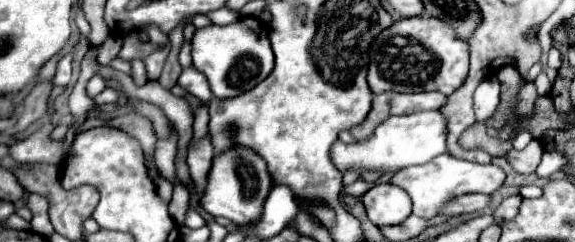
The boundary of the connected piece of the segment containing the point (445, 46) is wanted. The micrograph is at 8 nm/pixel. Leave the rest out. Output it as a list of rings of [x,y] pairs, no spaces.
[[[414,16],[402,18],[386,28],[370,46],[368,84],[374,94],[380,92],[442,92],[450,96],[468,74],[470,46],[440,18]]]

